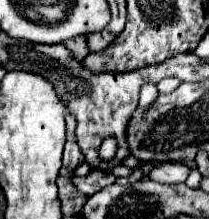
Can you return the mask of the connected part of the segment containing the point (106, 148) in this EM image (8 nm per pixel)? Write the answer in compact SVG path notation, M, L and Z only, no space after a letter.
M107 137L99 148L99 157L104 162L109 162L115 157L117 152L118 143L115 138Z

